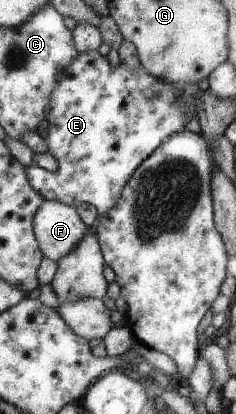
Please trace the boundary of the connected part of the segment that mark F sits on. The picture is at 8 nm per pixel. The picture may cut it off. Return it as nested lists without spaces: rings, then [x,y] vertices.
[[[45,200],[35,220],[35,229],[46,257],[60,263],[87,237],[90,226],[78,206]]]

